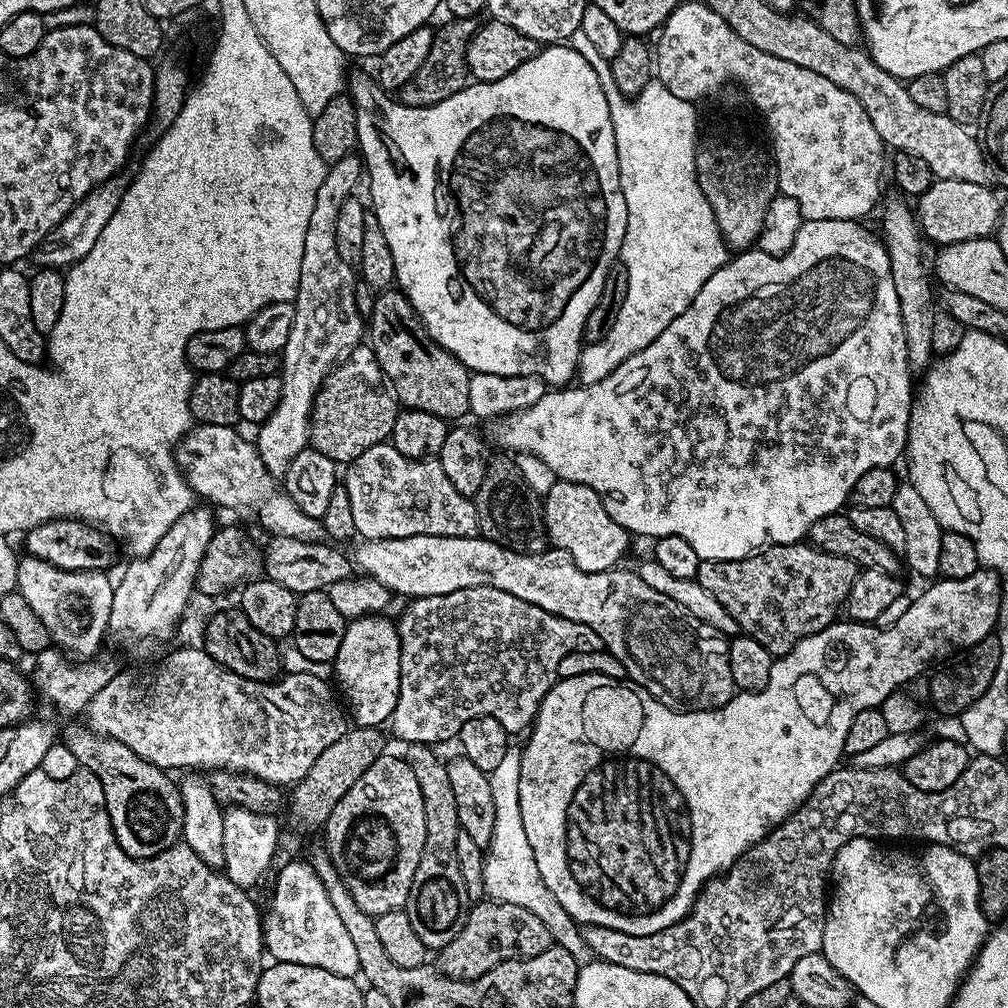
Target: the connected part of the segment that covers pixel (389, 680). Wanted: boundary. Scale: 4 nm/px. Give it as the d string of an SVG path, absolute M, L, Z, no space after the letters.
M373 614L351 621L344 629L344 637L334 661L334 680L344 687L343 703L351 719L361 728L387 725L398 702L400 636L396 632L396 624L386 617L384 614Z

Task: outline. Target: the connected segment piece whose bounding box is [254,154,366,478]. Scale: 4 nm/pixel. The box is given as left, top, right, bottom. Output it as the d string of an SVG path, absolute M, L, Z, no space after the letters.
M349 154L334 162L325 171L322 186L318 186L318 198L314 198L314 210L306 225L306 246L302 246L302 274L296 282L296 294L292 309L294 326L290 326L290 338L282 353L282 367L278 373L282 382L282 398L274 406L274 414L259 425L254 443L262 462L273 478L283 477L292 459L306 447L308 427L312 421L312 407L316 391L326 374L345 354L361 343L366 332L366 320L354 304L354 286L358 279L353 265L342 262L338 245L334 243L334 225L338 222L338 210L342 202L353 195L356 179L365 175L363 159Z

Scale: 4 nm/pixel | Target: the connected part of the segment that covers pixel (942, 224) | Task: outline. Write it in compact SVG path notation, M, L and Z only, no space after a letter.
M933 179L930 190L926 190L926 194L922 194L914 204L923 235L927 239L929 236L936 246L966 242L979 236L992 236L999 225L1002 207L1002 201L996 197L995 191L995 187L978 182Z

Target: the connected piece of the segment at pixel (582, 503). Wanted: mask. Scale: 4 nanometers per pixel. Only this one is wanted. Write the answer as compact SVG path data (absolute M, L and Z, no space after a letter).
M557 480L548 495L543 497L544 530L551 547L561 548L574 558L584 572L606 572L617 567L628 548L630 533L618 526L606 510L604 501L590 486L575 484L569 480Z

